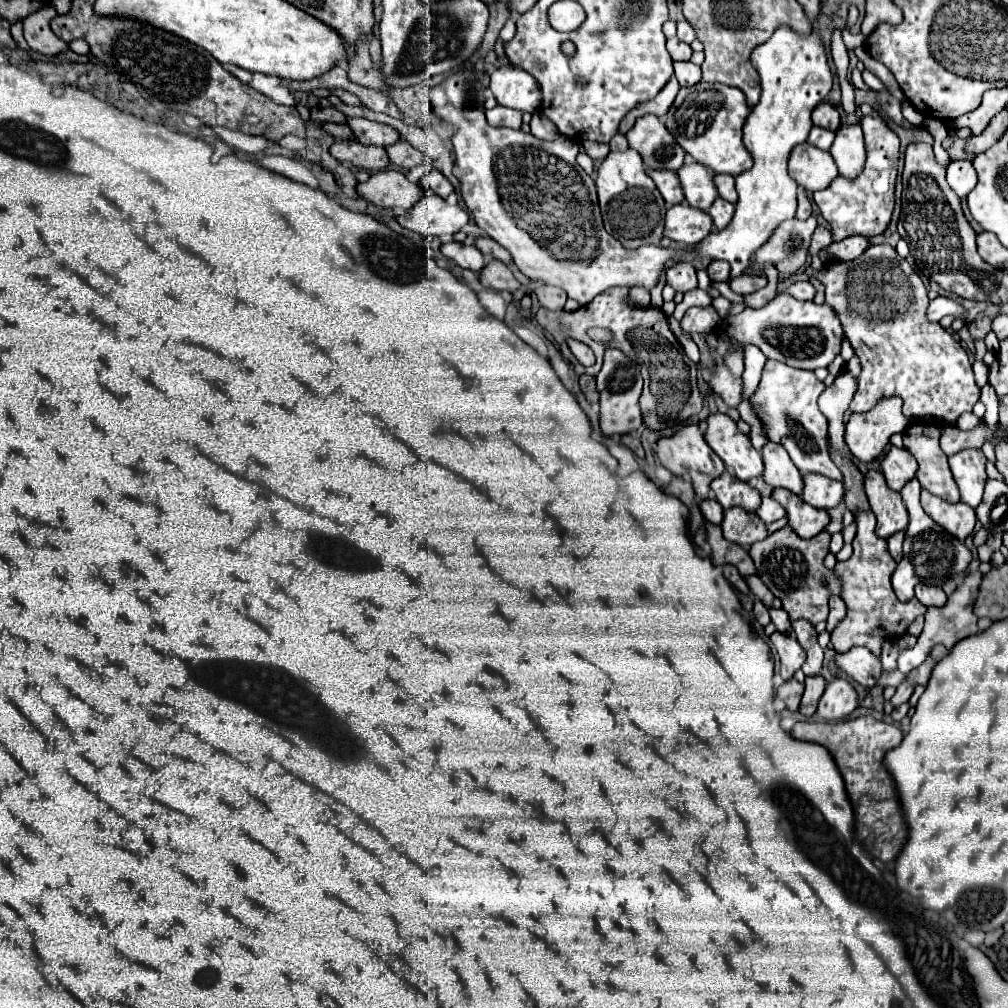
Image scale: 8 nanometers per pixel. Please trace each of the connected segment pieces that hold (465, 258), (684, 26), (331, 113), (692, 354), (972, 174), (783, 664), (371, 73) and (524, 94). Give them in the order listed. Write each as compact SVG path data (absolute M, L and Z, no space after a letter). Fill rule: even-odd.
M448 242L442 244L442 254L450 260L454 260L458 266L480 272L486 264L486 258L482 256L482 252L476 246L468 246L468 244L460 244L460 242Z
M682 20L682 22L678 22L678 38L682 40L682 42L692 42L692 40L696 40L696 32L694 32L694 28L692 28L692 24L690 22L686 22L686 20Z
M312 108L310 110L310 120L312 122L336 122L336 124L340 124L340 122L344 122L346 120L346 116L340 112L340 110L336 110L336 108Z
M684 335L678 337L678 341L680 342L683 350L686 352L686 355L695 363L699 363L700 361L700 351L698 346L692 339L687 338Z
M956 160L948 164L946 180L950 188L956 192L956 196L964 200L970 194L970 190L976 186L976 170L970 160Z
M774 632L770 636L772 644L776 646L778 650L778 656L780 656L780 676L784 680L790 680L794 676L794 672L804 664L806 660L806 652L802 650L802 646L796 642L796 638L792 636L786 636L786 634L780 634L780 632Z
M376 36L358 40L356 56L352 56L348 68L348 80L372 90L388 92L390 88L384 88L384 84L380 84L380 72L376 72L376 64L380 64L380 40Z
M498 66L490 76L490 90L500 106L514 108L520 112L538 112L540 88L536 80L516 66Z

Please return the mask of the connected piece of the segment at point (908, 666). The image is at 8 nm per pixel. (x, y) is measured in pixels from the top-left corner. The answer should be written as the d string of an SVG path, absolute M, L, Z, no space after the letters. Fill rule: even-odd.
M980 572L968 574L964 578L964 582L958 586L958 590L948 598L948 602L946 602L944 608L928 608L928 612L926 612L926 624L924 624L924 630L922 630L920 638L917 639L916 646L912 650L900 650L900 658L898 658L898 670L900 672L907 675L910 670L918 668L928 658L930 650L936 644L944 644L950 650L962 638L968 638L968 636L978 634L978 626L976 626L976 620L978 618L972 612L972 604L976 600L976 592L978 592L980 580L982 580L982 574Z

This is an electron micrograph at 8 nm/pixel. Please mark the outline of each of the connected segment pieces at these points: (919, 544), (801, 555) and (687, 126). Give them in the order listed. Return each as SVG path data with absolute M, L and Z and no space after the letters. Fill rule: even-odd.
M912 478L904 488L902 488L902 500L908 508L908 528L906 528L906 538L904 538L904 558L898 562L898 568L892 574L892 586L896 596L902 602L908 602L914 598L914 586L916 584L932 584L932 586L942 586L948 578L956 574L964 574L968 564L972 562L970 550L948 534L944 528L940 528L936 522L932 522L926 512L920 506L920 482Z
M790 526L770 534L766 540L756 542L750 548L750 556L756 564L760 580L768 586L768 590L782 600L782 608L788 612L790 620L808 620L810 624L818 624L828 616L828 596L840 594L838 576L824 566L824 558L828 554L830 534L822 530L818 536L804 540ZM828 578L828 588L824 588L822 580Z
M698 82L680 88L672 108L666 114L666 128L674 140L700 164L716 174L742 174L752 168L752 156L742 144L742 126L750 108L738 88L726 84Z

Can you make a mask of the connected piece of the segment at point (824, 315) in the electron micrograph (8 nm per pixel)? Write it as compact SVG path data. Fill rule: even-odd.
M780 292L774 300L764 304L764 308L744 308L740 314L726 318L722 322L722 330L728 332L728 342L732 344L732 350L728 356L724 356L724 364L734 376L742 376L744 372L744 366L738 364L742 362L746 344L758 346L766 358L774 358L792 368L816 370L826 368L834 360L834 356L840 352L840 342L844 336L840 320L832 306L802 302L788 292Z

